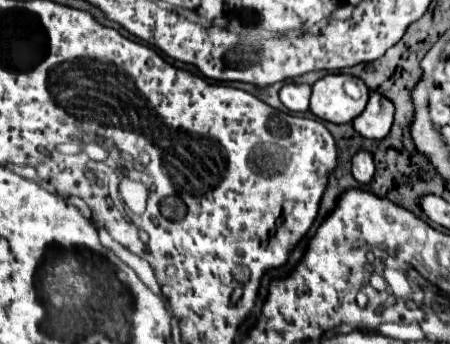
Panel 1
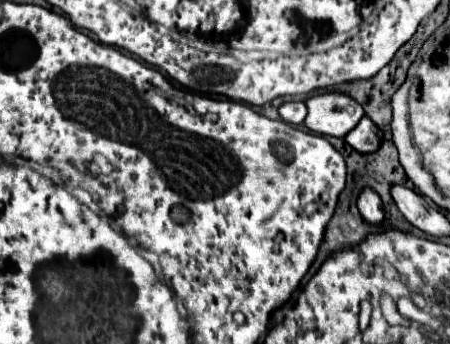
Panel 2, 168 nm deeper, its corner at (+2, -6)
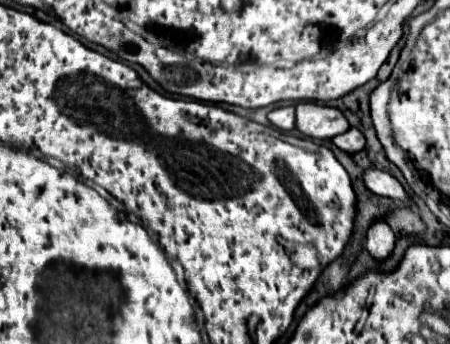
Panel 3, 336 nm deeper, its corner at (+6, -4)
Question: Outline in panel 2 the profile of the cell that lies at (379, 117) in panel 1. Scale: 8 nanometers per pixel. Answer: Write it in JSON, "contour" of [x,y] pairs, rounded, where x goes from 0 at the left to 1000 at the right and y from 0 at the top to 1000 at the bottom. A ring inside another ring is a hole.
{"contour":[[[804,340],[800,358],[764,398],[764,410],[787,427],[800,445],[831,445],[844,416],[849,416],[849,392],[844,392],[844,369],[822,346],[822,340]]]}

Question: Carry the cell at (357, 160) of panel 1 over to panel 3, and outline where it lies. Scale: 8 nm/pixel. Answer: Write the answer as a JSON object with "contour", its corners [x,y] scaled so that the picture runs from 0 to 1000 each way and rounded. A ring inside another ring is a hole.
{"contour":[[[836,642],[822,666],[818,666],[818,689],[813,689],[813,724],[822,735],[822,747],[840,765],[858,759],[871,730],[876,730],[876,677],[867,666],[862,648],[853,642]]]}

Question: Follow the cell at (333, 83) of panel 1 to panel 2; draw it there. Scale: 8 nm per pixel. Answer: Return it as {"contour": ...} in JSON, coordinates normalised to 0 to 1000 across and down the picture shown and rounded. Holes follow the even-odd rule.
{"contour":[[[733,265],[680,288],[684,334],[676,346],[680,369],[711,392],[764,398],[791,358],[804,346],[809,317],[773,270]],[[787,305],[787,328],[773,328],[769,311]]]}

